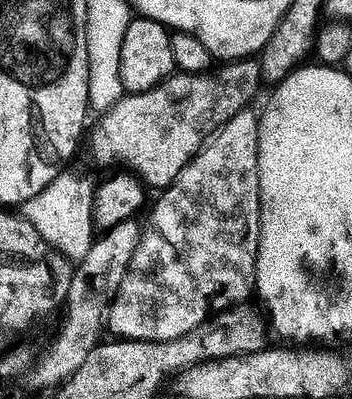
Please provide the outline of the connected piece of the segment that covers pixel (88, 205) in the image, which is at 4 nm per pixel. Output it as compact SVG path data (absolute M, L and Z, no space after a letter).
M66 171L58 175L52 185L32 201L23 203L20 213L53 248L77 265L87 257L98 235L94 221L96 185L84 177L70 174Z

